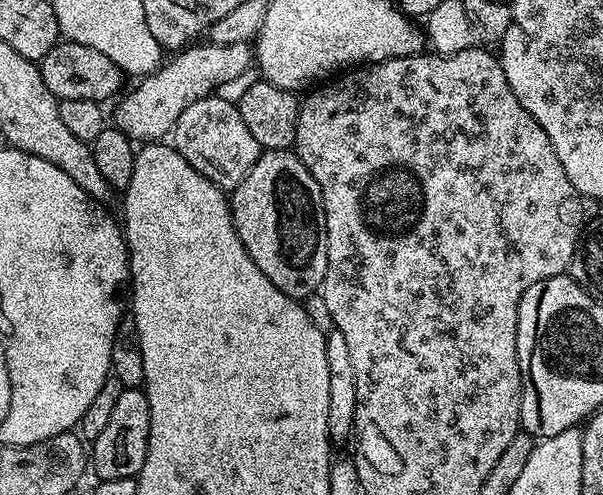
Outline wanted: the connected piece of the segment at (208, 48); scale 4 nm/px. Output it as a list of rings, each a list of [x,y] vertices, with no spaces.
[[[205,42],[203,46],[204,51],[181,50],[178,55],[180,59],[172,59],[169,63],[167,60],[153,74],[143,76],[137,82],[140,84],[117,105],[114,126],[133,141],[163,140],[171,136],[183,111],[190,109],[196,99],[204,98],[206,93],[213,90],[214,85],[234,81],[236,75],[249,74],[248,66],[253,66],[254,51],[248,43],[218,45]]]

